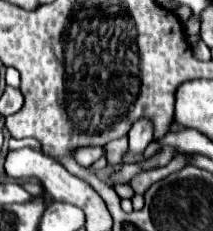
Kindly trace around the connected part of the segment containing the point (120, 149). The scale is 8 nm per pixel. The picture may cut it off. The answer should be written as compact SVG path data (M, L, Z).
M127 136L109 142L105 146L105 150L107 150L107 162L109 162L109 166L111 164L121 164L121 156L127 152Z

